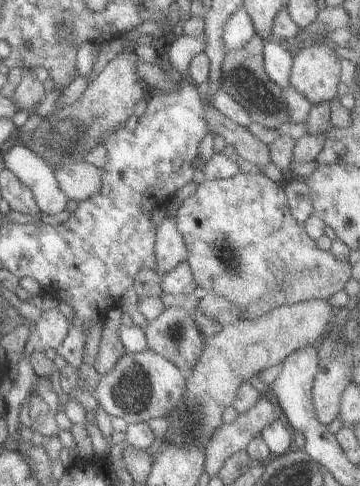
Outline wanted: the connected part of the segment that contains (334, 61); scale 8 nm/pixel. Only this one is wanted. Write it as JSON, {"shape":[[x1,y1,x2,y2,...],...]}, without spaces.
{"shape":[[305,43,291,56,288,84,310,104,330,103,336,99,339,74,340,59,332,45]]}

